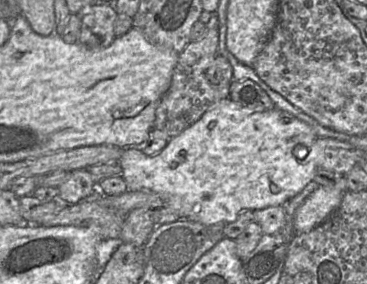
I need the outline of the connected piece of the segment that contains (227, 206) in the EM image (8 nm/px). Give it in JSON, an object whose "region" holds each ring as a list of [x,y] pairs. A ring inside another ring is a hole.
{"region":[[[226,98],[215,103],[199,120],[183,130],[180,134],[169,139],[167,146],[157,155],[147,156],[138,147],[127,147],[123,149],[118,161],[122,169],[121,175],[126,182],[127,191],[149,190],[160,193],[161,195],[168,195],[169,205],[183,217],[181,219],[188,219],[205,225],[229,223],[235,221],[242,210],[259,210],[270,206],[282,205],[288,199],[300,193],[309,182],[313,181],[315,173],[321,167],[323,161],[323,150],[319,149],[318,142],[315,142],[317,137],[311,126],[286,111],[275,107],[272,110],[254,112]],[[298,145],[308,149],[308,154],[304,159],[299,159],[294,155],[294,149]]]}

